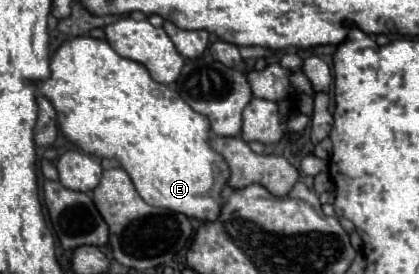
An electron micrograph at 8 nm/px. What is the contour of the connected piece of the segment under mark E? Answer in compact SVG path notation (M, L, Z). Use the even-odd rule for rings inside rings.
M78 36L66 40L50 60L50 78L38 82L38 90L52 102L58 124L64 136L80 146L84 152L98 158L114 158L128 172L134 188L150 206L162 206L196 218L198 222L214 222L224 206L222 190L230 178L226 160L210 148L210 120L194 112L170 86L158 84L150 78L148 70L128 58L118 56L106 40Z

